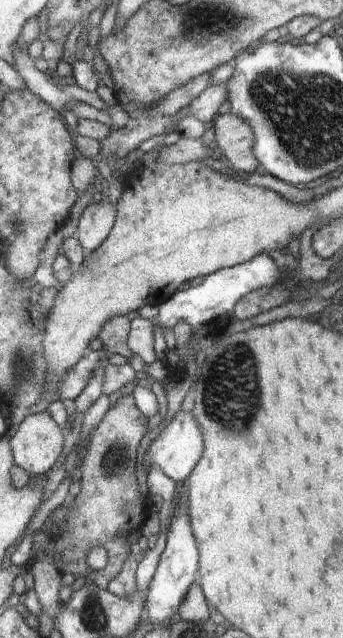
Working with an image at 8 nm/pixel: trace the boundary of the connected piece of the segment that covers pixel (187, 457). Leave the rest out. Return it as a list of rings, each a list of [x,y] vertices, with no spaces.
[[[178,411],[166,428],[157,431],[145,452],[144,459],[148,472],[144,472],[144,478],[146,479],[152,466],[157,466],[170,480],[174,480],[177,484],[186,483],[189,474],[198,464],[202,451],[203,438],[193,413],[186,414]]]

